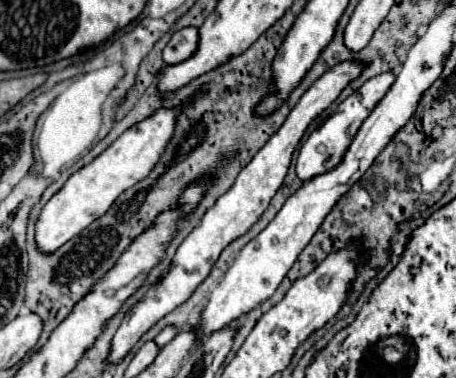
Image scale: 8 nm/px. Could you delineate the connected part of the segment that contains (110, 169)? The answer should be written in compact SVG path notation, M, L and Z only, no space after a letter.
M159 109L153 117L127 129L89 165L75 171L39 213L39 219L35 223L37 249L45 255L55 253L61 245L65 245L69 239L79 235L87 225L99 219L113 205L113 199L117 199L125 189L145 179L159 161L159 155L163 153L165 145L173 135L177 113L179 113L177 109Z

